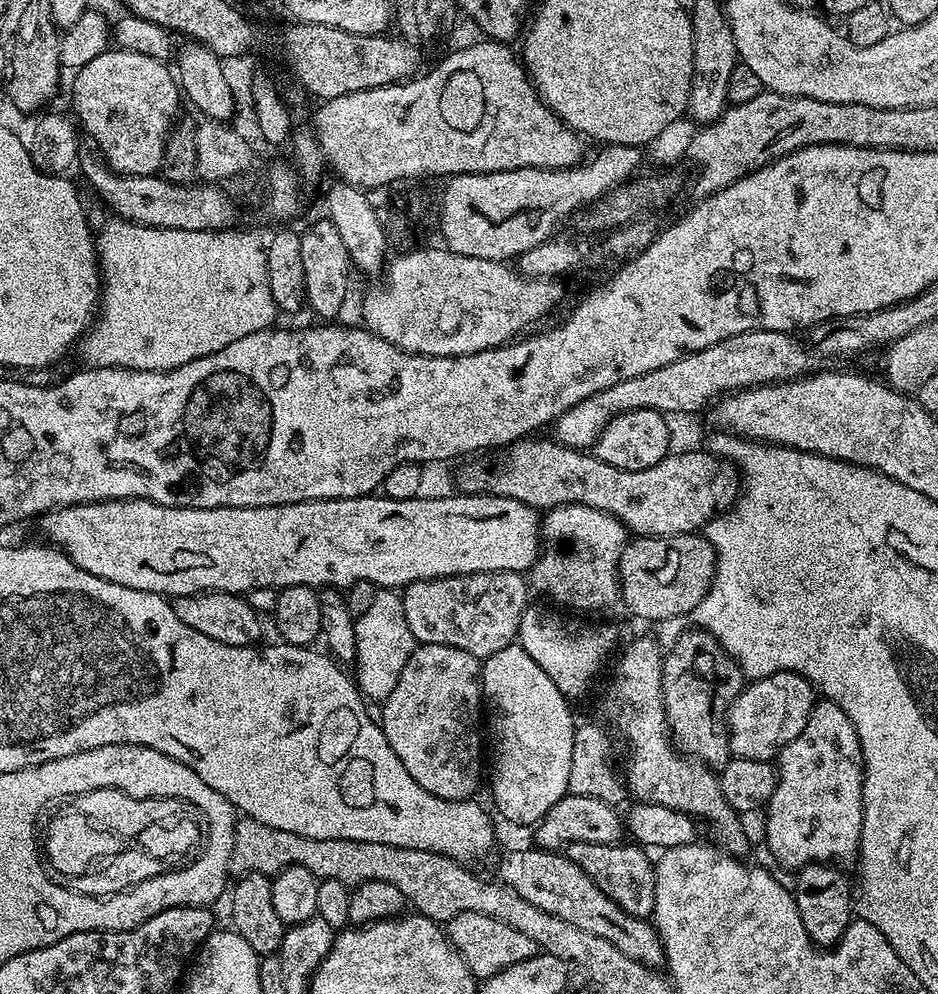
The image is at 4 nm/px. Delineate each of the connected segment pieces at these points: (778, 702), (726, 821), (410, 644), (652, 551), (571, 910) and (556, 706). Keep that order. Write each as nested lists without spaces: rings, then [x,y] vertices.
[[[779,672],[770,674],[761,680],[751,681],[734,698],[734,702],[728,707],[728,734],[732,738],[732,755],[741,760],[767,760],[775,761],[785,746],[794,742],[798,734],[802,734],[802,726],[808,721],[810,707],[810,685],[805,676],[796,672]]]
[[[640,636],[632,640],[619,653],[620,661],[612,672],[612,681],[608,684],[608,716],[614,723],[620,724],[624,731],[624,740],[628,743],[628,757],[624,760],[624,772],[622,780],[627,791],[636,795],[635,799],[642,804],[657,804],[658,806],[670,806],[670,810],[684,812],[697,821],[708,823],[712,831],[711,843],[737,858],[747,857],[748,832],[738,813],[726,802],[722,794],[719,775],[708,765],[685,756],[683,752],[677,752],[672,744],[672,738],[668,735],[668,724],[664,713],[664,699],[662,698],[662,678],[660,677],[660,665],[662,663],[662,652],[657,641],[648,636]]]
[[[396,590],[377,591],[370,610],[356,621],[356,658],[354,684],[369,701],[383,702],[390,698],[390,690],[398,683],[398,674],[402,674],[402,666],[410,658],[410,654],[418,646],[418,642],[410,634],[410,626],[406,626],[404,601]]]
[[[687,532],[681,536],[636,536],[629,539],[624,545],[622,554],[620,555],[620,563],[618,565],[618,596],[624,604],[637,616],[640,620],[653,620],[659,622],[662,620],[680,620],[681,618],[691,617],[693,610],[698,606],[698,602],[702,602],[702,598],[706,598],[706,594],[712,585],[712,579],[716,573],[716,551],[714,546],[710,546],[710,542],[702,534]]]
[[[520,848],[517,852],[508,852],[500,860],[499,883],[505,888],[512,888],[530,906],[538,906],[538,910],[546,910],[546,914],[554,914],[562,918],[562,922],[570,922],[570,926],[578,926],[578,930],[586,930],[589,934],[598,934],[598,938],[606,938],[613,946],[618,946],[622,954],[629,955],[647,968],[659,969],[665,963],[664,943],[660,941],[660,933],[645,917],[635,916],[602,890],[566,854],[547,848]]]
[[[514,642],[510,646],[506,646],[502,650],[498,650],[498,654],[490,654],[483,657],[480,666],[480,687],[482,689],[483,699],[486,701],[486,720],[492,724],[496,724],[492,728],[492,800],[496,803],[496,808],[509,820],[512,824],[529,824],[535,826],[539,824],[540,819],[548,813],[550,806],[554,806],[554,802],[561,796],[569,795],[568,783],[570,782],[570,764],[571,751],[573,749],[574,734],[577,725],[572,722],[572,712],[568,709],[568,696],[558,690],[558,686],[554,686],[554,682],[550,682],[550,678],[546,675],[546,670],[542,670],[542,666],[538,666],[538,662],[534,662],[534,658],[530,658],[530,654],[526,654],[526,650],[520,648],[519,643]]]

